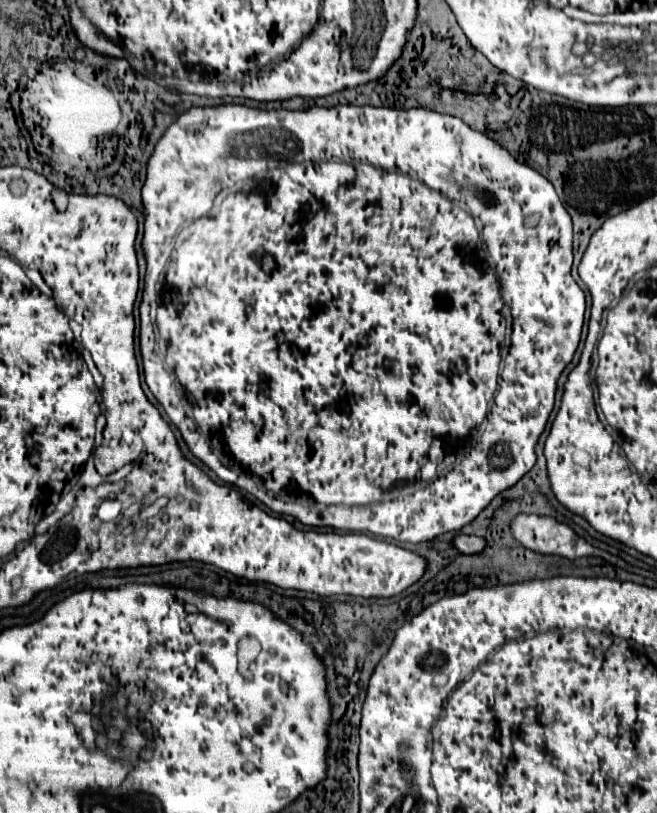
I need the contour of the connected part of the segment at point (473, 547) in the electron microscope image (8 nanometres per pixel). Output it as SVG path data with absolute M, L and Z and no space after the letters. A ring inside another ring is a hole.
M460 534L460 536L454 540L454 546L456 546L462 554L480 554L480 552L486 548L486 538Z

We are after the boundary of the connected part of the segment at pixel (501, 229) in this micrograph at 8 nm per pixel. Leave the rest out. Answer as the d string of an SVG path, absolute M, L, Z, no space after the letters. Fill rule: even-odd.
M242 104L196 106L180 114L166 128L146 168L148 176L142 188L146 216L142 250L147 268L139 308L144 378L150 392L180 430L188 450L222 482L254 494L272 512L294 516L306 526L362 532L398 543L418 544L460 530L472 522L500 492L512 488L534 466L534 446L554 408L556 382L572 362L584 322L584 292L570 276L572 220L554 186L542 174L518 162L506 148L486 134L472 130L456 116L426 108L400 110L340 104L308 110L258 110ZM316 156L344 156L344 160L316 160ZM372 156L396 156L396 160L372 160ZM296 188L320 188L320 192L296 192ZM532 212L542 216L540 224L526 228L524 218ZM508 280L540 280L540 284L508 284ZM500 286L504 288L504 300L512 308L514 332L504 372L500 372L500 392L496 392L500 336L505 336L507 329L503 314L507 304L502 300ZM157 298L151 320L150 299ZM376 502L378 508L360 506Z

